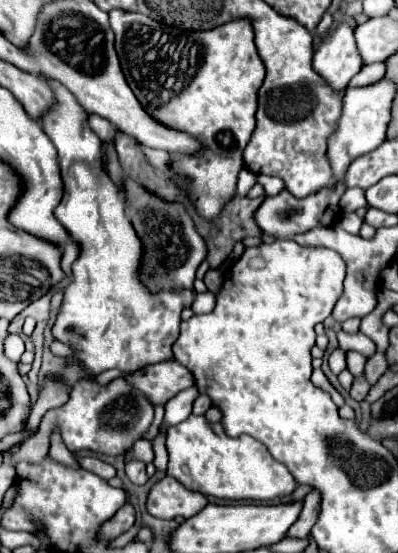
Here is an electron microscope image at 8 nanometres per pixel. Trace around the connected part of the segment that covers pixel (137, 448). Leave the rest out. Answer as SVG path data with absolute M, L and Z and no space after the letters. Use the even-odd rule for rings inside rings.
M137 440L133 450L125 454L125 462L129 460L141 460L145 464L149 464L153 460L153 450L151 450L151 442L149 440Z

